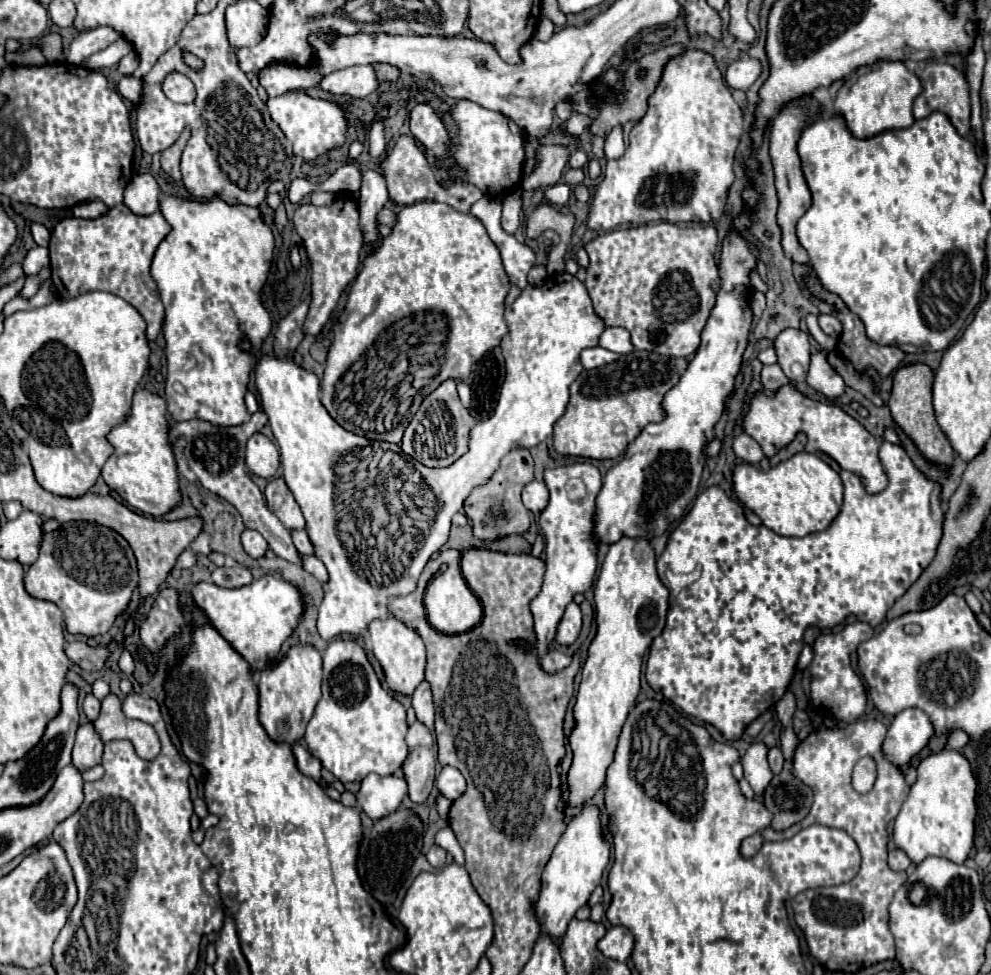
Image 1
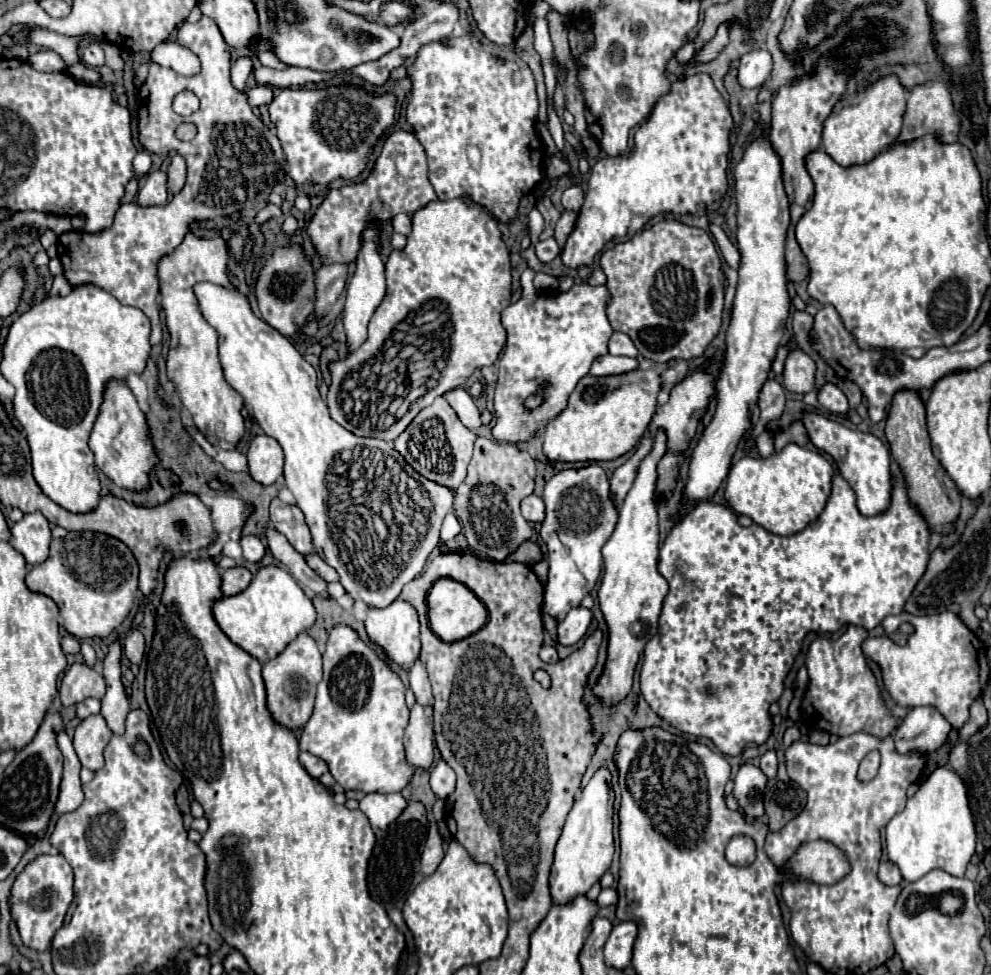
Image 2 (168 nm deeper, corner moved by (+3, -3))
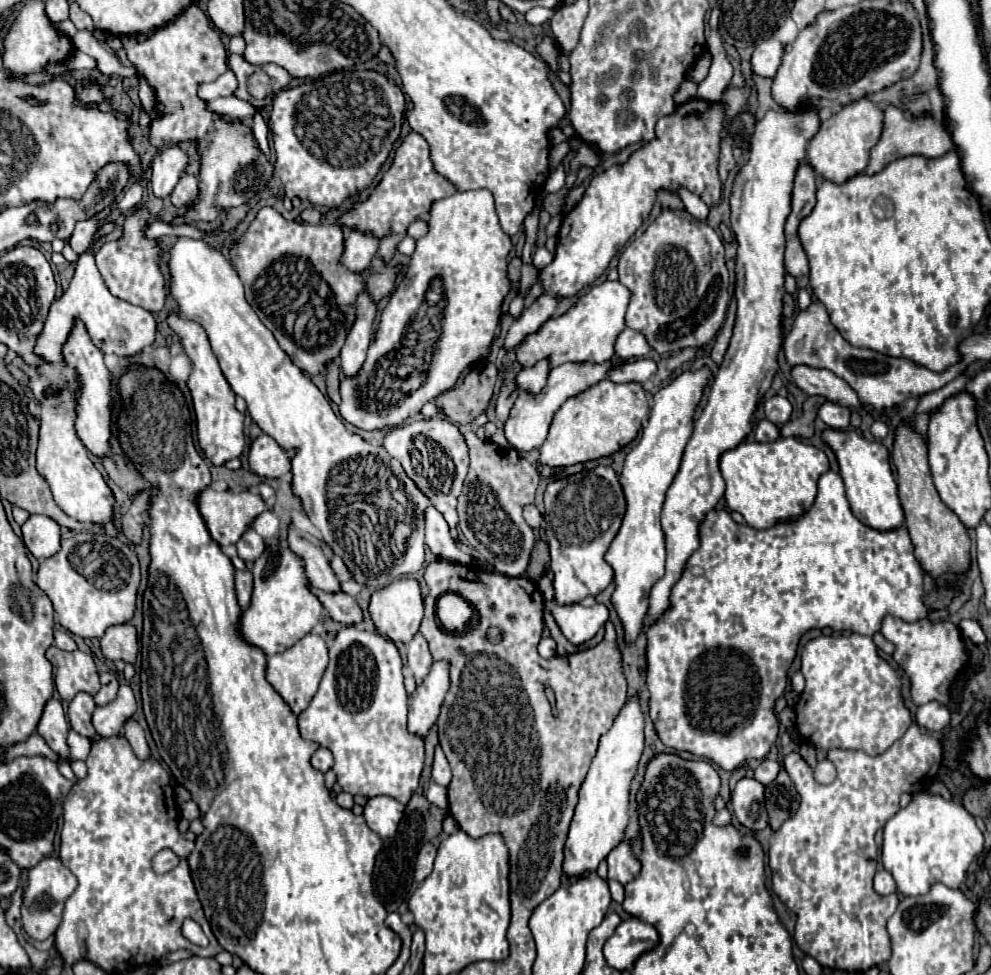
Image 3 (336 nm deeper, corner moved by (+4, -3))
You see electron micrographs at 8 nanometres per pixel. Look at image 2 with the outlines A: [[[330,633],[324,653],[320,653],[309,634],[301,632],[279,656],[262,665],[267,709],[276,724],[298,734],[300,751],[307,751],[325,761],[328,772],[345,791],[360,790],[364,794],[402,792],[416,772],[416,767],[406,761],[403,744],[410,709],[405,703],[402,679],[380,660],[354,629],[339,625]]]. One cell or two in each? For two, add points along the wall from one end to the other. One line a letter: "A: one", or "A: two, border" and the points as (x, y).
A: two, border (322, 653), (322, 677), (317, 684), (313, 709), (310, 717), (298, 734)

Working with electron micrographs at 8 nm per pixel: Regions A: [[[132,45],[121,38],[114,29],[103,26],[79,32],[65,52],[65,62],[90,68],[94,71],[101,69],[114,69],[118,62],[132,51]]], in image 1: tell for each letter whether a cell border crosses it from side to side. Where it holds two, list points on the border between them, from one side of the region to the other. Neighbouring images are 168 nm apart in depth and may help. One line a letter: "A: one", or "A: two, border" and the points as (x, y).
A: two, border (120, 37), (105, 48), (87, 56), (80, 64)

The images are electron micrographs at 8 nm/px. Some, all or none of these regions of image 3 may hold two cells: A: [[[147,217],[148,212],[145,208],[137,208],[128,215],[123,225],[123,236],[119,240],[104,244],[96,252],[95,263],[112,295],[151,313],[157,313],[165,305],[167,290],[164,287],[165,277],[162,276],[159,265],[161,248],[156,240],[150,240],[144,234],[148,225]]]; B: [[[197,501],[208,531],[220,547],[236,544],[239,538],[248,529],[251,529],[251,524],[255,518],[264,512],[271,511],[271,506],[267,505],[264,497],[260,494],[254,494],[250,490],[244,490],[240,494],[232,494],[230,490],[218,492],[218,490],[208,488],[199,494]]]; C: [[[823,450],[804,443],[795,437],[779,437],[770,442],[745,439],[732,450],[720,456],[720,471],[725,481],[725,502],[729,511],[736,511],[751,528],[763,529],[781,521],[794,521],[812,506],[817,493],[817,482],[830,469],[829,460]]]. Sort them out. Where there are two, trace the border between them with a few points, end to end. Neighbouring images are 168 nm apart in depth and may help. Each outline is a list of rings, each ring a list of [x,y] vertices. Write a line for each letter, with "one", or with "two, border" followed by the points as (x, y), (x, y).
A: one
B: one
C: one

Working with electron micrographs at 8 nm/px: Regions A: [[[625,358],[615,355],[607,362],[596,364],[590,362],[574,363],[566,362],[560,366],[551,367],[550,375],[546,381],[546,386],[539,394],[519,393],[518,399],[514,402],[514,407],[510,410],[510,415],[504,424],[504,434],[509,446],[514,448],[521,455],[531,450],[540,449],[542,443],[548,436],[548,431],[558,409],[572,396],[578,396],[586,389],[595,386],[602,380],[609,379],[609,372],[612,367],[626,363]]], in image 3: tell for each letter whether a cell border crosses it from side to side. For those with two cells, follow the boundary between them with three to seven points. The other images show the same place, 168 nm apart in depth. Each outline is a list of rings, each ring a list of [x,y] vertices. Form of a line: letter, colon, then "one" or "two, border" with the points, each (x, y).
A: one

